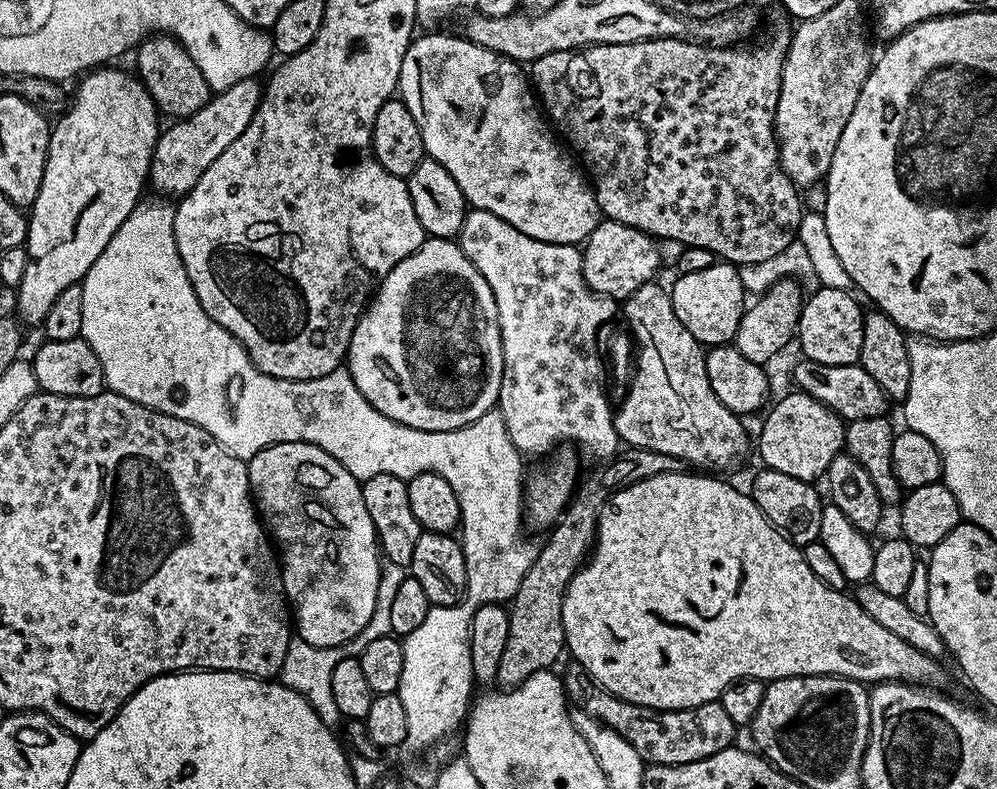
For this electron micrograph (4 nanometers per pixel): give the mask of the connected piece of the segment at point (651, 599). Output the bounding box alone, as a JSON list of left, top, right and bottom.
[562,471,945,710]

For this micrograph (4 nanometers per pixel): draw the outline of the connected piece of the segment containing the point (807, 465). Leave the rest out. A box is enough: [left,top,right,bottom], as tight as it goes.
[760,390,846,482]

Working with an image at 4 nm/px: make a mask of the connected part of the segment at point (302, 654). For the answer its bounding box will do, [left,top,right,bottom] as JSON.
[279,557,408,729]

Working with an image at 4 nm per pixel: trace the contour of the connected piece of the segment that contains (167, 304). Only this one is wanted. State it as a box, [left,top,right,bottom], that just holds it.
[80,202,538,752]

